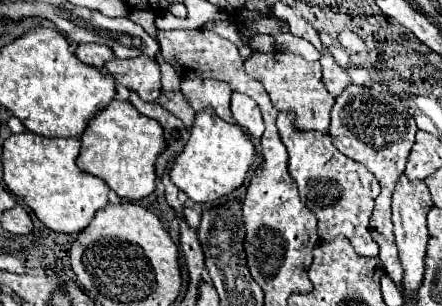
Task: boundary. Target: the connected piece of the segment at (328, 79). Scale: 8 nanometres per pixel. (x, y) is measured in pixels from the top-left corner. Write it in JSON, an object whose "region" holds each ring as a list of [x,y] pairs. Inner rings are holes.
{"region":[[[325,54],[319,62],[321,62],[321,66],[323,66],[323,84],[325,84],[325,88],[327,88],[333,96],[341,94],[341,90],[351,82],[349,76],[347,76],[347,72],[333,60],[331,54]]]}

